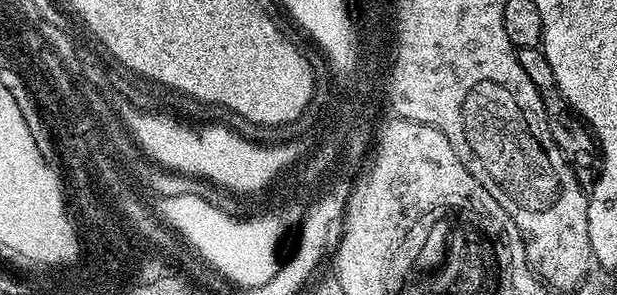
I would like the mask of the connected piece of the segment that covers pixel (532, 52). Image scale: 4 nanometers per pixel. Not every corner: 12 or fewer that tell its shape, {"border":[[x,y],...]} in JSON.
{"border":[[541,46],[517,48],[544,101],[548,129],[576,181],[592,189],[600,148],[568,109]]}

